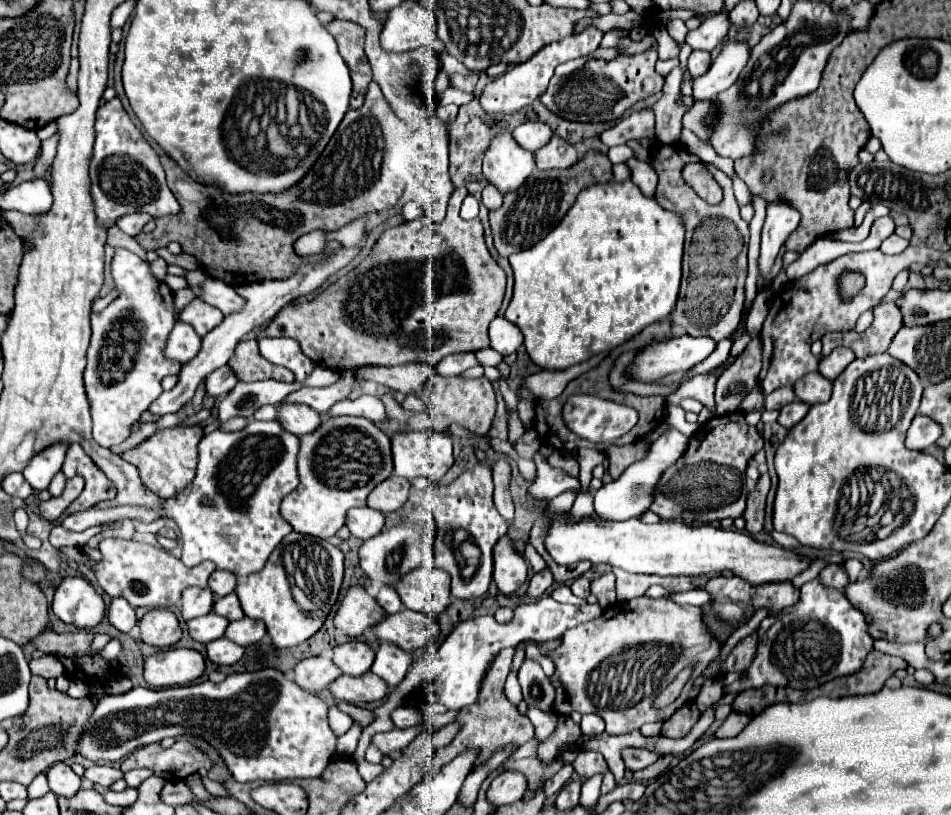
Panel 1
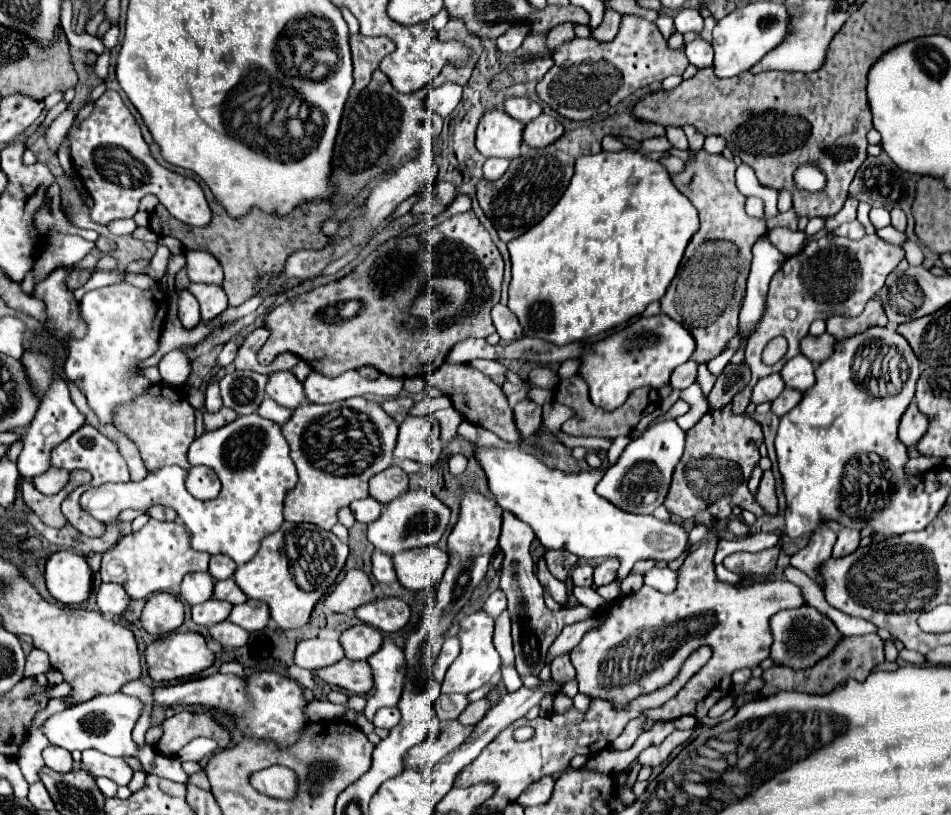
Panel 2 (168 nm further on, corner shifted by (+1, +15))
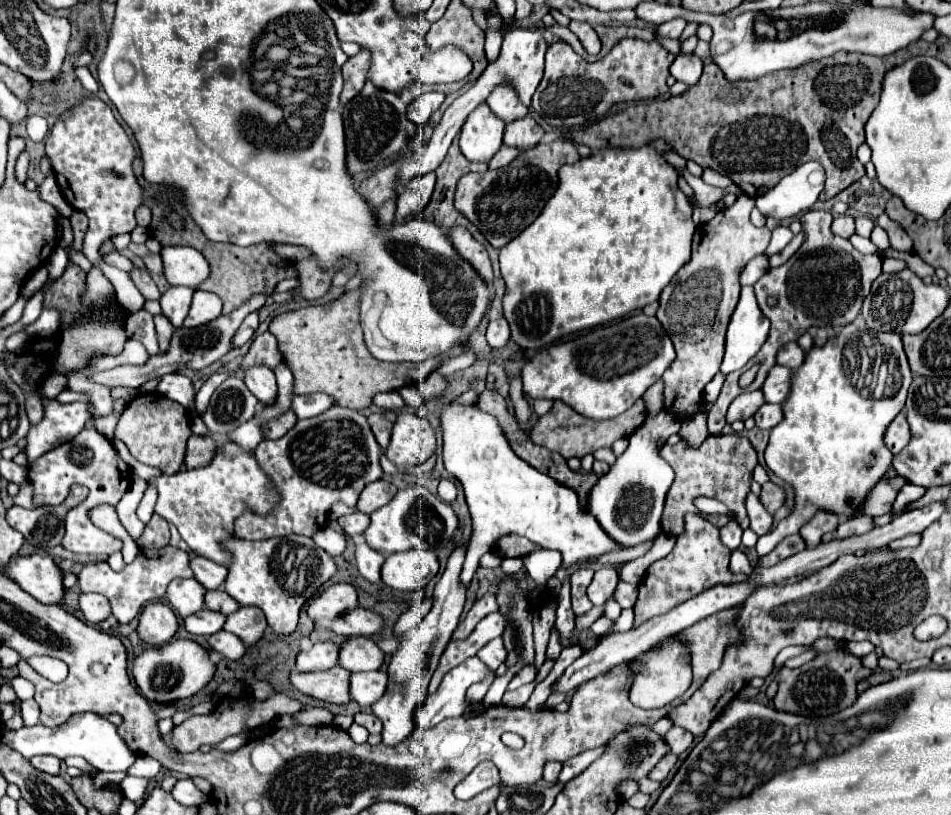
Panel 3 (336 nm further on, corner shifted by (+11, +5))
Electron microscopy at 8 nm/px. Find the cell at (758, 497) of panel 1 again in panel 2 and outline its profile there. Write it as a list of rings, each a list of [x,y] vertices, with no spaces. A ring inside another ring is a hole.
[[[771,470],[763,472],[758,491],[754,494],[754,498],[762,506],[764,514],[776,516],[776,512],[778,512],[778,500],[776,500],[775,479]]]

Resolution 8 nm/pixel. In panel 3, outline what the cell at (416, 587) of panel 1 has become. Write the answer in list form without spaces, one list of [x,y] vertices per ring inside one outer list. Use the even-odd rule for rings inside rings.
[[[406,550],[388,554],[382,566],[382,582],[392,590],[420,590],[438,574],[438,558],[430,550]]]

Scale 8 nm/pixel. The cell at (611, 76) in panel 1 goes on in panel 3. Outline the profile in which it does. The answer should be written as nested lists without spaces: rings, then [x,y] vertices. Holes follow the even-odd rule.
[[[638,38],[620,40],[600,62],[586,62],[566,42],[554,42],[546,52],[546,70],[540,86],[534,92],[532,108],[548,124],[556,128],[586,126],[600,120],[618,102],[652,100],[668,92],[666,78],[674,54],[662,48],[656,40],[644,42]]]

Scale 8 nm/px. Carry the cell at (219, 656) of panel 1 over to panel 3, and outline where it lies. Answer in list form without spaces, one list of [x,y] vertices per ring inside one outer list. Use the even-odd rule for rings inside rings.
[[[220,630],[220,632],[212,634],[208,638],[208,644],[210,644],[212,650],[224,654],[230,660],[240,660],[244,656],[244,652],[246,652],[244,642],[236,634],[230,634],[226,630]]]

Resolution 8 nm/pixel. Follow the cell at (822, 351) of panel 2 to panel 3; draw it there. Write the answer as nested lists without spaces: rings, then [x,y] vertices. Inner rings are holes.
[[[796,342],[784,344],[782,350],[778,350],[778,354],[776,354],[776,364],[786,366],[790,370],[796,370],[802,362],[804,362],[804,350]]]

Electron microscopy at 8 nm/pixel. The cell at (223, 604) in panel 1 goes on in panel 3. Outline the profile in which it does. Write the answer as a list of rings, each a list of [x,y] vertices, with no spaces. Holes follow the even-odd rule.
[[[210,590],[206,592],[206,606],[214,612],[222,612],[222,614],[232,614],[240,608],[240,604],[236,604],[236,600],[232,600],[232,596],[228,596],[224,590]]]

